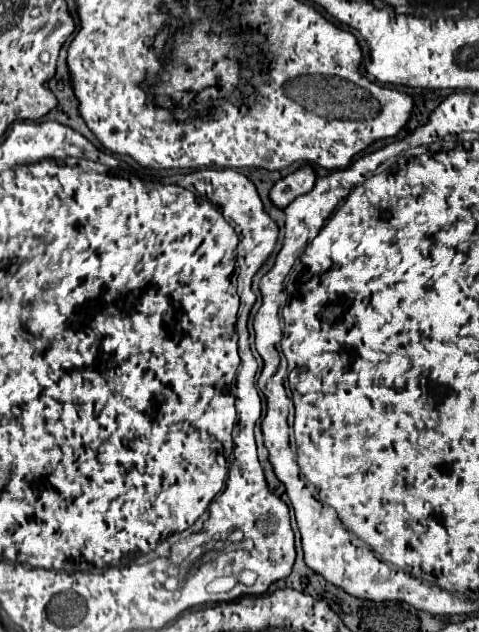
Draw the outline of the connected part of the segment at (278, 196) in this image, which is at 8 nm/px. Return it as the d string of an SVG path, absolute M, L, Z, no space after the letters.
M302 166L286 178L278 180L270 190L270 198L278 208L286 208L296 196L306 194L316 184L316 172L312 166Z

